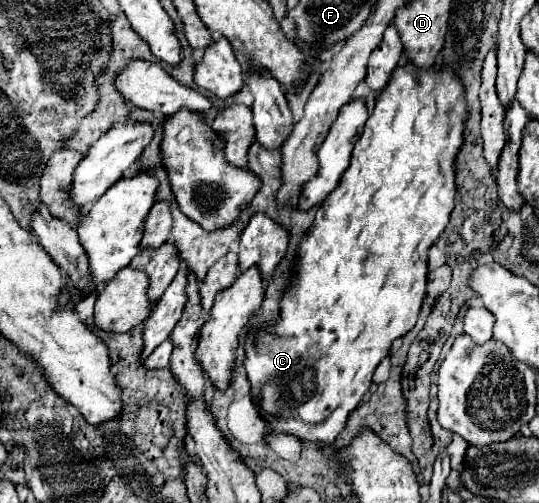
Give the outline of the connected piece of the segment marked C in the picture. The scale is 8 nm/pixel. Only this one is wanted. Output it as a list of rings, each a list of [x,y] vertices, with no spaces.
[[[411,62],[395,68],[391,80],[379,92],[371,116],[367,112],[367,104],[365,104],[363,98],[351,98],[351,102],[341,108],[337,120],[333,122],[333,126],[329,130],[329,136],[325,138],[325,142],[321,144],[321,148],[317,152],[317,156],[319,156],[317,178],[309,180],[303,186],[303,198],[299,200],[299,210],[309,210],[309,208],[321,204],[327,198],[321,204],[313,226],[305,232],[305,236],[301,240],[299,258],[297,258],[297,276],[291,280],[291,286],[285,290],[285,296],[281,300],[281,316],[279,316],[277,324],[271,326],[269,330],[259,330],[257,336],[255,336],[257,346],[247,346],[247,350],[245,350],[245,354],[247,354],[245,370],[247,370],[249,382],[253,386],[253,402],[259,410],[261,418],[273,430],[293,434],[301,440],[315,440],[315,442],[321,442],[321,444],[333,444],[335,436],[345,428],[343,424],[347,422],[349,412],[353,408],[357,408],[363,394],[369,390],[373,370],[389,354],[391,342],[401,338],[403,334],[407,334],[415,326],[417,314],[419,314],[421,304],[427,296],[427,260],[429,260],[427,252],[433,246],[433,242],[437,240],[437,236],[449,224],[449,216],[455,208],[455,194],[457,194],[457,188],[455,188],[455,156],[459,154],[459,148],[463,146],[463,124],[467,124],[467,102],[465,102],[465,96],[463,96],[463,84],[459,84],[459,80],[455,80],[455,72],[451,72],[451,68],[435,68],[435,66],[415,68]]]

